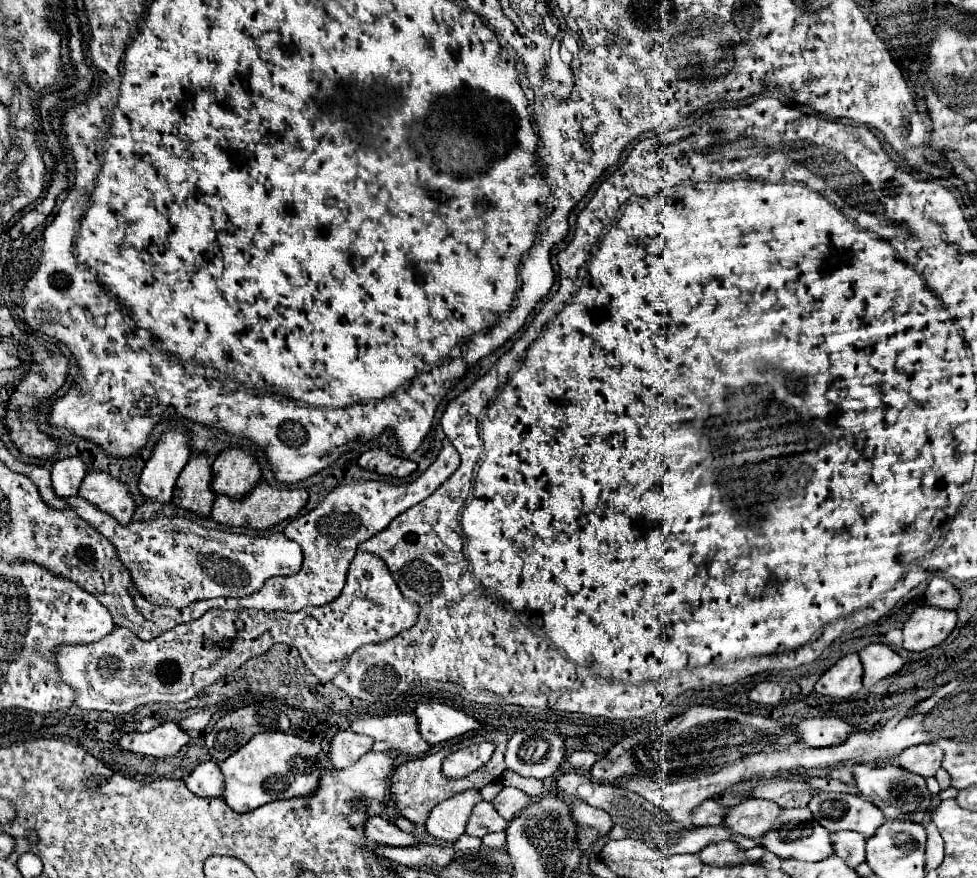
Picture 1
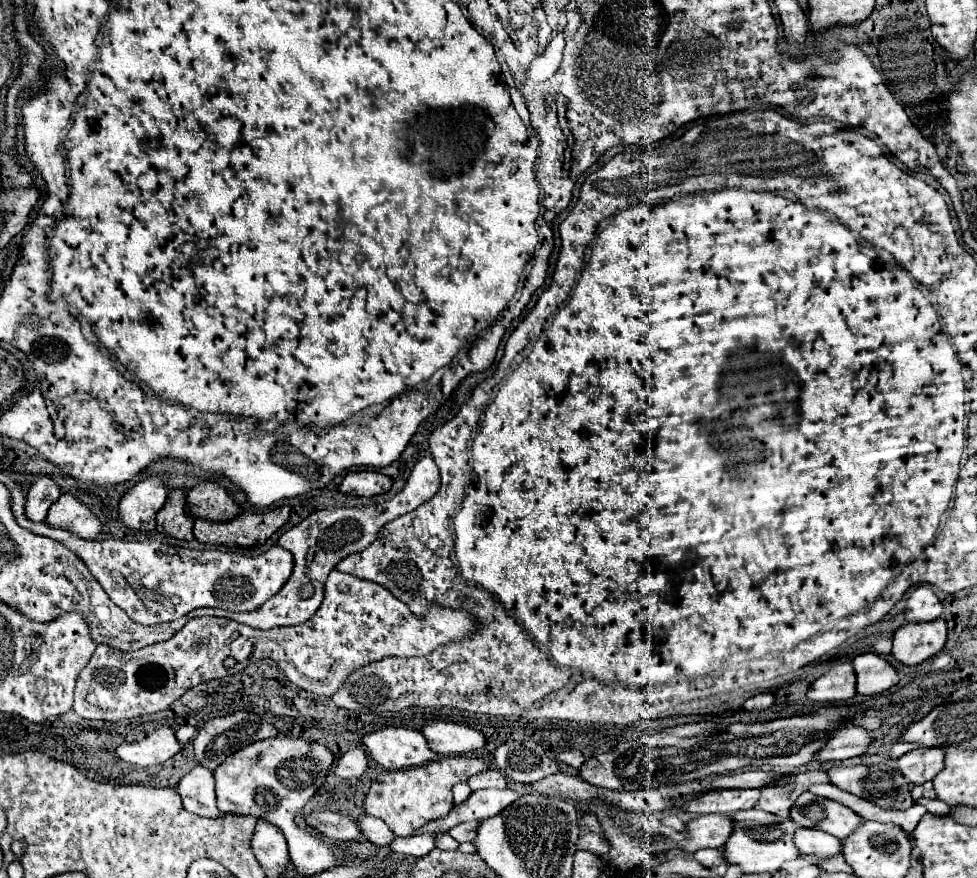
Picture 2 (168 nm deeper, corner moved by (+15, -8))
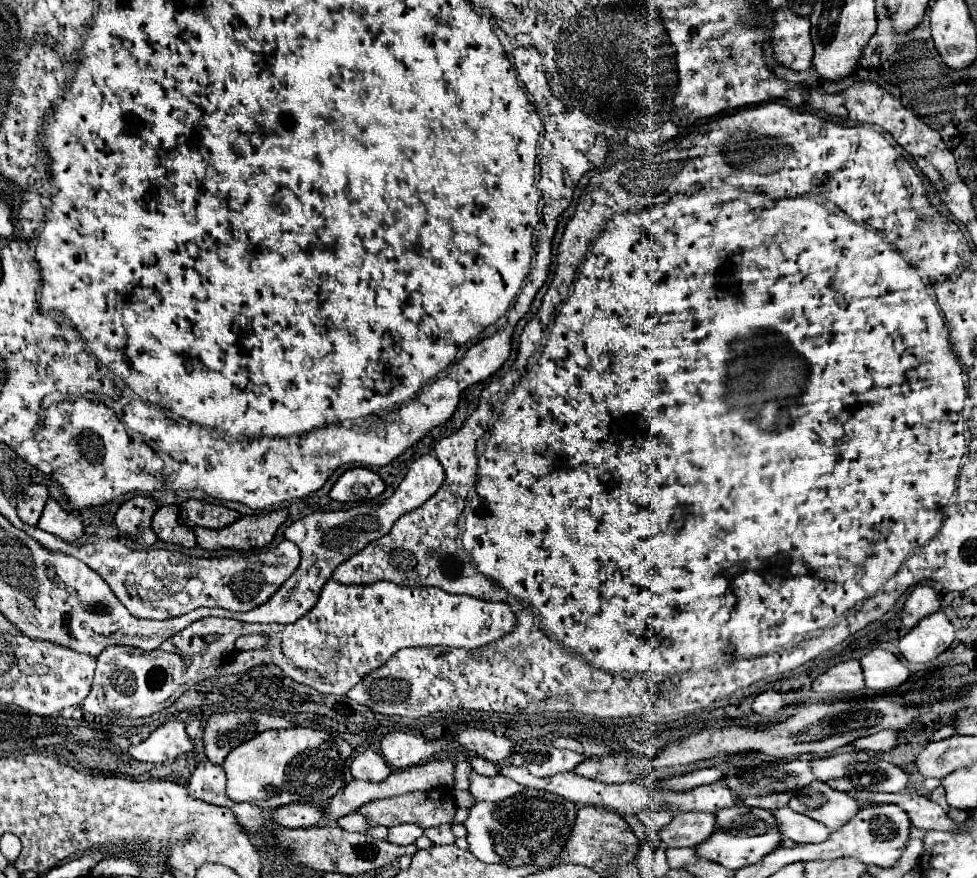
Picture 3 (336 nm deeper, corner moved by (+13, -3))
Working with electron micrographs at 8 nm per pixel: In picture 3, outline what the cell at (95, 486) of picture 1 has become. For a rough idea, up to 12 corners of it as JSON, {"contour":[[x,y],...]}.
{"contour":[[50,498],[38,528],[76,542],[84,534],[82,518]]}

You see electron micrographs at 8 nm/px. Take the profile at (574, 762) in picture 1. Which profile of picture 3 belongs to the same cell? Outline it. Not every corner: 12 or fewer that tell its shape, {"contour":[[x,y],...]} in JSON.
{"contour":[[556,738],[556,748],[584,752],[582,744],[574,738]]}

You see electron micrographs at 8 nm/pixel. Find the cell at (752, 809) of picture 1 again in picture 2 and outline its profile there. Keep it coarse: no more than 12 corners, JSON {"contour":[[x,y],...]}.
{"contour":[[700,815],[686,823],[686,853],[720,849],[732,833],[728,815]]}

